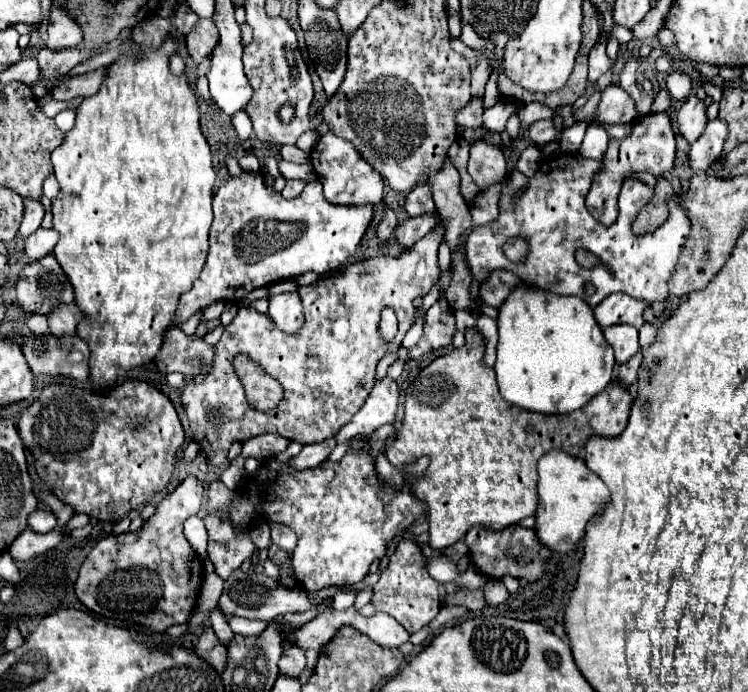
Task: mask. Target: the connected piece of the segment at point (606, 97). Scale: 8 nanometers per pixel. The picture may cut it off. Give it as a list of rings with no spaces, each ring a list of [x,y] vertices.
[[[618,84],[606,86],[598,106],[598,122],[632,124],[636,118],[638,118],[638,110],[632,96],[626,94]]]

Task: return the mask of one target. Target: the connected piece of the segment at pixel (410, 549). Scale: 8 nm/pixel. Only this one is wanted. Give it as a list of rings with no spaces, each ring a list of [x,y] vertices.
[[[406,538],[398,544],[398,550],[390,558],[388,570],[380,574],[380,580],[374,586],[374,598],[372,598],[374,608],[378,612],[386,612],[394,616],[410,634],[418,632],[440,612],[438,582],[428,574],[426,562],[428,560],[424,558],[420,546],[414,540]]]

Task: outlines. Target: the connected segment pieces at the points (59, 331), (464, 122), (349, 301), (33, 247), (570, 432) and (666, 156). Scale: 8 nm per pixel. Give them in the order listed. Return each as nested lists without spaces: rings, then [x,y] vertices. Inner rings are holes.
[[[56,304],[46,318],[50,332],[54,336],[64,336],[64,334],[76,334],[76,324],[82,318],[82,314],[74,304]]]
[[[472,98],[456,116],[456,124],[458,128],[480,128],[482,126],[482,114],[484,114],[484,106],[482,106],[482,98]]]
[[[438,220],[432,232],[428,232],[422,240],[418,240],[412,248],[402,252],[400,256],[382,256],[378,250],[378,244],[370,242],[370,248],[366,250],[366,258],[344,266],[342,270],[334,272],[328,278],[320,278],[312,284],[300,286],[298,296],[302,298],[304,306],[304,326],[296,334],[284,334],[274,326],[274,322],[266,314],[258,314],[252,306],[240,308],[236,318],[226,326],[222,340],[216,344],[216,356],[214,356],[214,368],[208,376],[198,376],[190,384],[186,384],[182,392],[182,404],[186,408],[190,428],[192,428],[192,440],[198,440],[206,456],[212,460],[212,464],[220,466],[226,462],[228,448],[234,440],[246,442],[248,438],[254,438],[258,434],[274,432],[282,434],[288,440],[296,440],[300,444],[312,444],[318,440],[326,440],[334,436],[344,424],[352,420],[352,416],[362,408],[366,396],[370,394],[374,380],[376,380],[376,364],[378,360],[392,350],[398,350],[404,334],[414,324],[414,298],[426,296],[432,288],[432,284],[440,276],[438,266],[438,246],[444,240],[444,222]],[[390,306],[394,308],[398,316],[398,334],[392,342],[386,342],[380,336],[378,324],[380,324],[380,312]],[[234,354],[246,354],[252,358],[266,374],[270,374],[274,380],[278,380],[284,388],[282,402],[268,412],[258,412],[250,408],[244,396],[242,382],[238,374],[234,372],[232,360]]]
[[[38,228],[34,234],[30,234],[26,238],[24,250],[28,254],[30,260],[40,260],[42,256],[48,256],[54,248],[54,244],[58,242],[58,232],[52,228]]]
[[[466,328],[466,342],[462,348],[448,352],[446,356],[436,358],[430,366],[426,366],[418,378],[406,390],[404,402],[404,426],[396,442],[386,450],[386,458],[392,466],[400,468],[402,464],[414,462],[420,456],[430,456],[430,468],[422,480],[408,478],[412,486],[416,486],[416,496],[428,506],[428,522],[430,522],[430,546],[436,550],[444,550],[450,544],[462,540],[472,526],[486,528],[506,528],[520,522],[526,516],[534,514],[538,504],[536,484],[538,470],[536,464],[540,456],[550,450],[568,450],[570,456],[578,456],[590,438],[590,434],[606,434],[618,436],[624,432],[630,416],[630,406],[634,396],[628,388],[620,384],[610,384],[602,394],[594,396],[586,406],[572,414],[538,414],[522,410],[514,404],[508,404],[496,384],[494,368],[484,364],[484,336],[476,328]]]
[[[662,112],[662,114],[640,116],[632,124],[630,136],[626,136],[622,140],[610,138],[608,150],[602,158],[602,168],[594,174],[594,182],[586,196],[588,212],[606,226],[614,224],[616,216],[618,216],[617,200],[622,180],[630,172],[650,172],[654,176],[664,176],[674,166],[674,152],[676,152],[676,142],[674,142],[674,132],[672,132],[668,114]]]

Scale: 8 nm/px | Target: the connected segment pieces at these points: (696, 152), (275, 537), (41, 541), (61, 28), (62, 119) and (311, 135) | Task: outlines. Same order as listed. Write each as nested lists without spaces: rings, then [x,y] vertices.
[[[722,118],[708,120],[704,134],[692,144],[690,166],[696,172],[706,172],[706,164],[710,164],[710,160],[718,160],[718,156],[722,154],[726,136],[728,136],[728,126],[724,124]]]
[[[280,524],[272,526],[272,542],[280,550],[284,550],[288,554],[292,554],[294,548],[296,548],[296,536],[294,536],[294,532],[290,528],[286,528],[286,526],[280,526]]]
[[[56,526],[54,530],[46,532],[46,534],[36,534],[32,530],[24,530],[16,540],[14,544],[8,548],[10,556],[18,562],[26,562],[42,552],[48,552],[50,548],[54,548],[62,536],[64,536],[64,530],[66,526]]]
[[[60,6],[52,8],[52,16],[48,22],[48,46],[58,50],[80,42],[82,42],[80,24],[74,18],[70,18]]]
[[[74,108],[62,110],[54,120],[56,120],[56,126],[58,126],[62,132],[68,132],[70,126],[74,124],[74,120],[76,120],[76,110],[74,110]]]
[[[308,130],[304,132],[298,140],[296,140],[296,148],[300,148],[302,152],[310,152],[310,148],[314,146],[314,142],[318,140],[318,134],[314,130]]]

